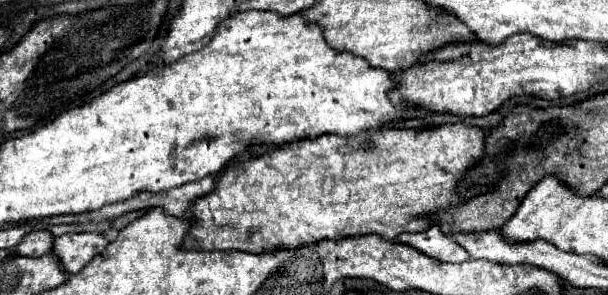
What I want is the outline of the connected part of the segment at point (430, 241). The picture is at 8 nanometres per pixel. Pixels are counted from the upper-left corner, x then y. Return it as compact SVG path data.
M431 225L427 231L421 231L421 233L401 233L395 241L407 243L439 261L461 263L471 259L467 251L463 251L463 247L459 247L459 243L455 243L449 235L445 235L437 225Z

